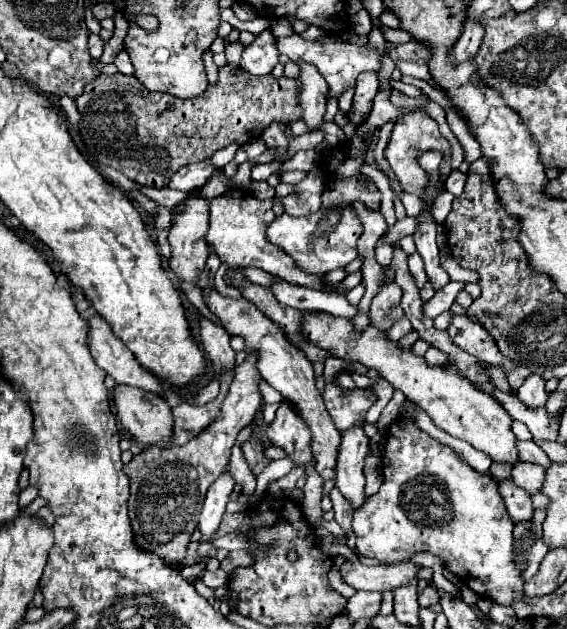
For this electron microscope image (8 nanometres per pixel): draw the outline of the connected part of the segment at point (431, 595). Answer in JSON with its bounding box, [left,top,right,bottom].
[418,584,438,606]

